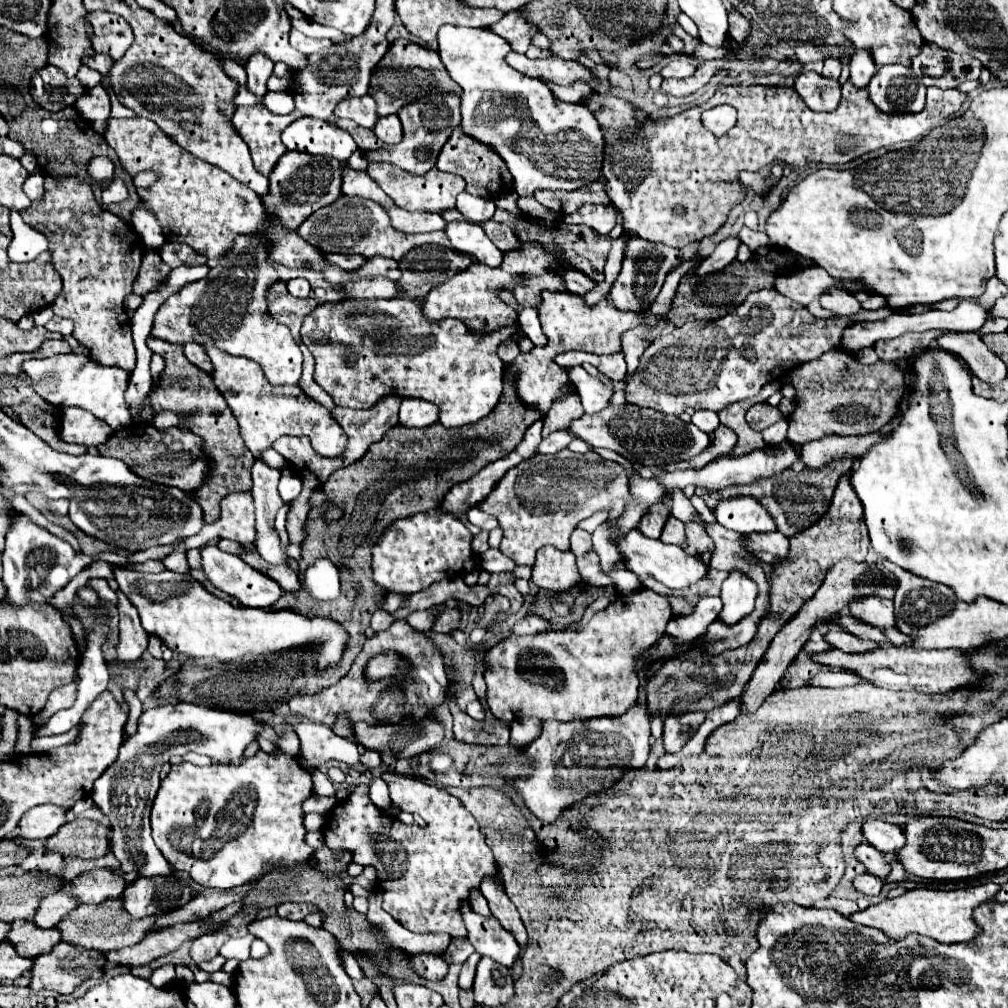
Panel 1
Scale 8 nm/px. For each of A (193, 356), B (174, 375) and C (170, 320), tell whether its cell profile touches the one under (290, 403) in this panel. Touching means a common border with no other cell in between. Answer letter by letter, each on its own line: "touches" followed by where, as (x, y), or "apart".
A: touches (209, 358)
B: touches (233, 416)
C: touches (252, 361)

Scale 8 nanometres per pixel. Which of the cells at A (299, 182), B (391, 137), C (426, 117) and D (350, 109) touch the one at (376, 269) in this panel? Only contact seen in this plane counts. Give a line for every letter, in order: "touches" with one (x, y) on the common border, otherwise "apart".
A: apart
B: apart
C: apart
D: apart

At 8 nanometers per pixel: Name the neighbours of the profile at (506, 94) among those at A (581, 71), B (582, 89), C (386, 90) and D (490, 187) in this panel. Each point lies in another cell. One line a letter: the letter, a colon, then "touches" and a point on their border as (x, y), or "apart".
A: touches (519, 71)
B: touches (558, 97)
C: touches (448, 71)
D: touches (493, 150)

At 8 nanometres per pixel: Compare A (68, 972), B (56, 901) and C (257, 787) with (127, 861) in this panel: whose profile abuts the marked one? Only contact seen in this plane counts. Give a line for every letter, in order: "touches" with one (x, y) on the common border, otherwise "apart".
A: apart
B: apart
C: touches (151, 832)

